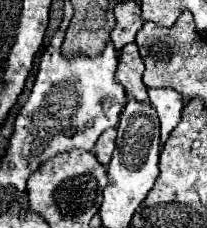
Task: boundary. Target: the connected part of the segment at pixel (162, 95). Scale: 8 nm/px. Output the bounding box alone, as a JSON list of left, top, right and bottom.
[149,89,185,147]

